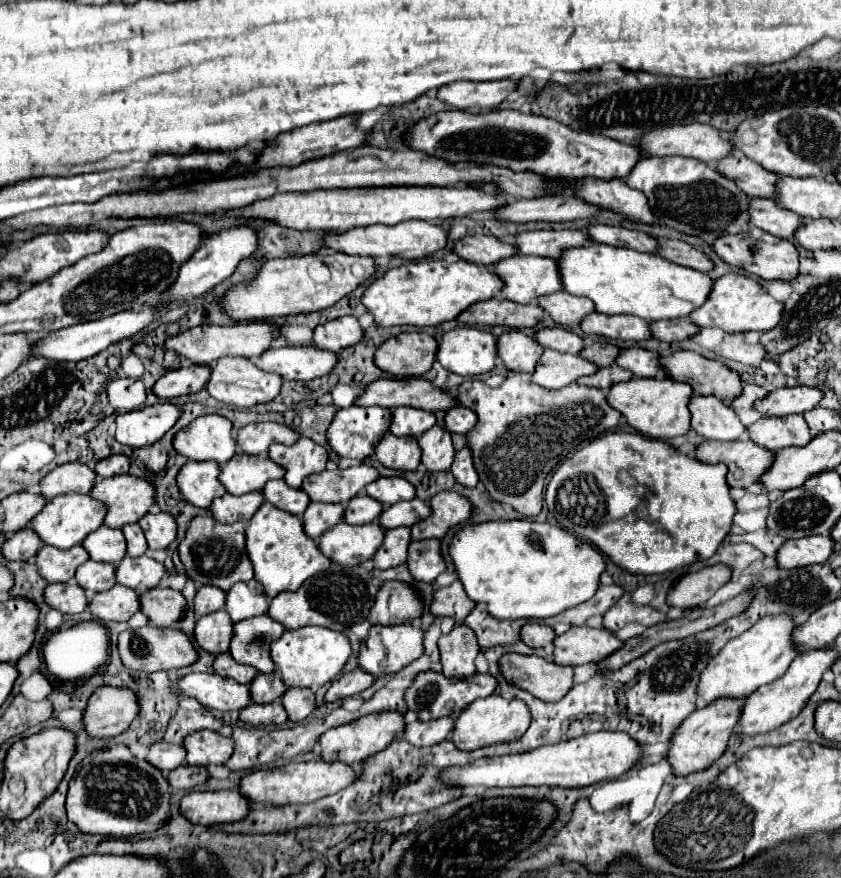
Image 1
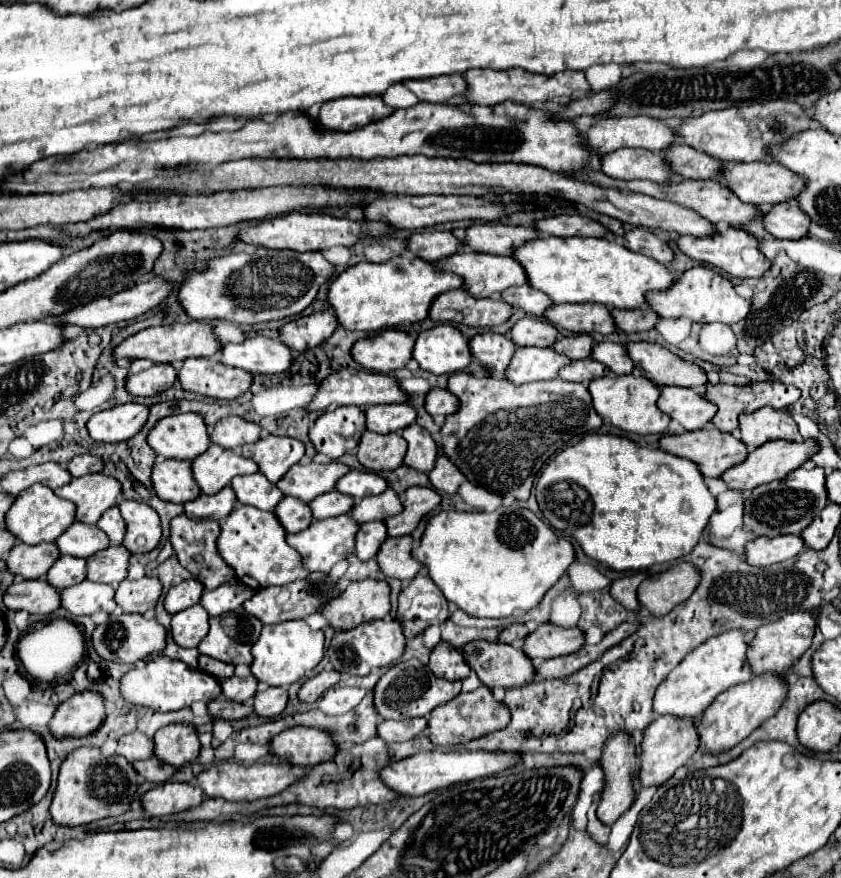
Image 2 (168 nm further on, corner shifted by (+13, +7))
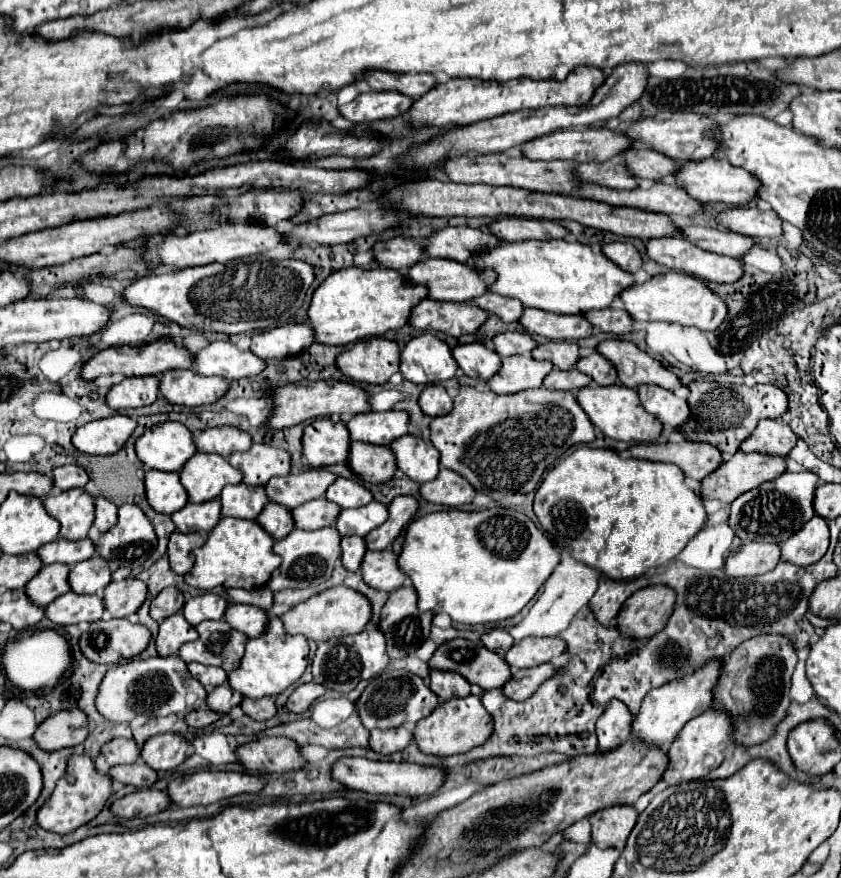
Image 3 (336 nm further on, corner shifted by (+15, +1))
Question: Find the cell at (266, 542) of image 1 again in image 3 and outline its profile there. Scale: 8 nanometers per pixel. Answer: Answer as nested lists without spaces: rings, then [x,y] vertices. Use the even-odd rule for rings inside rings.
[[[231,516],[221,518],[221,522],[211,530],[207,542],[193,550],[195,566],[189,574],[185,574],[185,582],[201,590],[211,590],[215,586],[243,590],[263,588],[269,584],[271,574],[281,566],[281,558],[273,552],[273,544],[275,540],[259,526],[259,522]]]

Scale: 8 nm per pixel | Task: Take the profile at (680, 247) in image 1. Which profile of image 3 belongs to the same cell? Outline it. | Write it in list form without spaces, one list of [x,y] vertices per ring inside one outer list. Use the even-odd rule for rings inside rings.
[[[613,242],[603,244],[603,252],[607,258],[611,258],[617,266],[621,266],[627,272],[637,272],[643,266],[643,254],[631,244],[631,242]]]

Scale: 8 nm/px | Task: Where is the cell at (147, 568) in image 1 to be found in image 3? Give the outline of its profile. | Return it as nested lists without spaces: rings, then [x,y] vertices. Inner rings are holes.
[[[95,554],[93,558],[79,562],[71,568],[69,584],[71,590],[77,594],[97,594],[111,582],[111,568],[105,558]]]

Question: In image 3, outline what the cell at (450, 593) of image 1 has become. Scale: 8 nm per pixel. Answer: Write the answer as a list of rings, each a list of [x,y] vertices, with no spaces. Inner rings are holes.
[[[406,578],[403,586],[397,588],[395,592],[389,594],[389,600],[381,612],[381,632],[385,634],[387,642],[389,642],[389,656],[391,658],[403,658],[409,656],[417,646],[421,646],[431,630],[431,622],[433,622],[433,612],[421,612],[417,608],[417,590],[413,588],[410,578]]]

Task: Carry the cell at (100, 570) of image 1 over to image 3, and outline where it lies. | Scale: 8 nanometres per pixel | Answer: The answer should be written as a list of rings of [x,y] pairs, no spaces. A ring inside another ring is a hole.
[[[61,564],[43,566],[39,570],[39,574],[27,584],[27,588],[25,588],[27,596],[35,604],[45,608],[55,598],[59,598],[59,596],[63,596],[63,594],[67,594],[71,590],[69,588],[69,572],[71,572],[71,568],[61,566]]]

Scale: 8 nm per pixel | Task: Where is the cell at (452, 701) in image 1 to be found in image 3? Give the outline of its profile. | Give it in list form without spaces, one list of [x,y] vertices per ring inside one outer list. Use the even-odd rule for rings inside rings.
[[[385,670],[379,676],[371,678],[357,702],[357,710],[367,730],[373,730],[373,728],[385,730],[385,728],[397,728],[397,726],[413,728],[419,720],[427,718],[437,706],[439,706],[437,694],[423,682],[423,678],[407,670]]]

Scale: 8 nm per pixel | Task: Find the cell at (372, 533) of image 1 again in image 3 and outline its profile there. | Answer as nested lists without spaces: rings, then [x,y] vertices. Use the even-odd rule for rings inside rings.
[[[325,526],[319,530],[293,530],[283,540],[277,540],[273,550],[283,558],[283,564],[273,572],[271,582],[267,584],[271,590],[283,588],[309,588],[317,586],[331,578],[335,562],[341,560],[341,536],[335,526]]]

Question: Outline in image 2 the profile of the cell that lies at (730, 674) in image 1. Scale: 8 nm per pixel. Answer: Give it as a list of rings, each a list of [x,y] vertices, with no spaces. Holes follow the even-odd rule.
[[[731,630],[721,636],[709,638],[699,648],[689,652],[685,660],[675,670],[671,670],[671,674],[663,680],[663,684],[659,684],[653,698],[653,710],[657,714],[669,714],[675,718],[699,718],[707,708],[707,704],[711,704],[721,692],[725,692],[735,684],[751,680],[753,674],[747,664],[745,652],[747,652],[747,638],[741,630],[739,632]]]

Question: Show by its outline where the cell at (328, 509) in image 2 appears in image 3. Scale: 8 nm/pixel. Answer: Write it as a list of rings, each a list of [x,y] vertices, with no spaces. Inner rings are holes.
[[[327,498],[311,500],[291,510],[295,528],[303,528],[303,530],[317,530],[329,524],[333,526],[339,512],[341,512],[341,506],[337,506],[335,502],[329,502]]]

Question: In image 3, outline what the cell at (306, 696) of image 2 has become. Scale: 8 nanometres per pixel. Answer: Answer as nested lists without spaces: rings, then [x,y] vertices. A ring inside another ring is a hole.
[[[309,682],[309,684],[301,684],[287,700],[287,708],[289,712],[295,712],[295,714],[305,714],[309,710],[309,706],[321,698],[325,694],[325,686],[317,684],[317,682]]]

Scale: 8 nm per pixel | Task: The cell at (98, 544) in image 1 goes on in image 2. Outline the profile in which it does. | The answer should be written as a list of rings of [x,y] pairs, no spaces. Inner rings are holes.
[[[75,522],[55,540],[55,544],[57,544],[61,554],[69,554],[69,556],[77,556],[77,558],[89,558],[95,552],[105,550],[109,546],[109,538],[97,526]]]

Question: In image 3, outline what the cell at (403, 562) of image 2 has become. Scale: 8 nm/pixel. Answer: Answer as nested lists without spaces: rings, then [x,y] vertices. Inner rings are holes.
[[[385,548],[381,552],[367,552],[363,558],[363,580],[377,588],[377,590],[385,590],[385,592],[393,592],[397,588],[401,588],[401,584],[405,582],[405,574],[401,574],[401,568],[397,564],[397,554],[391,548]]]

